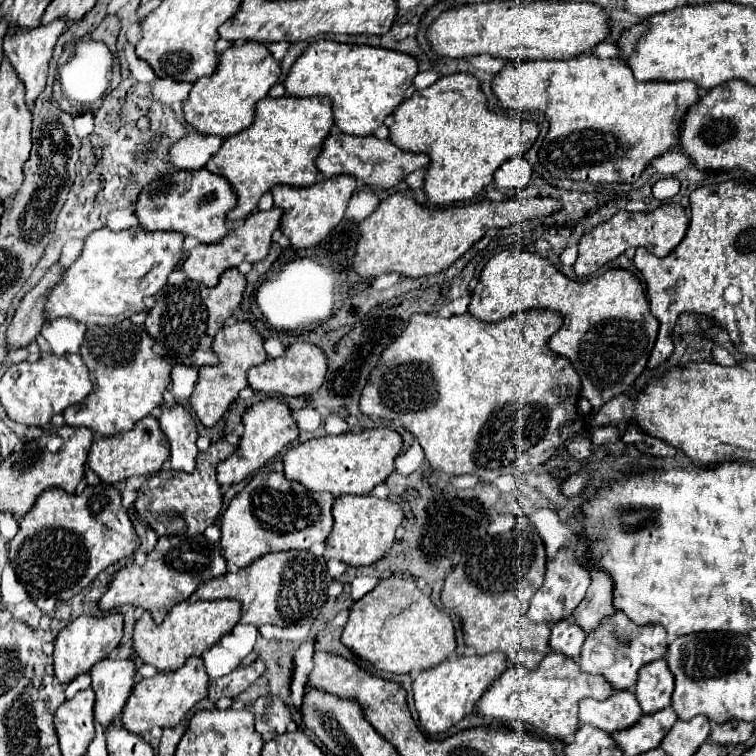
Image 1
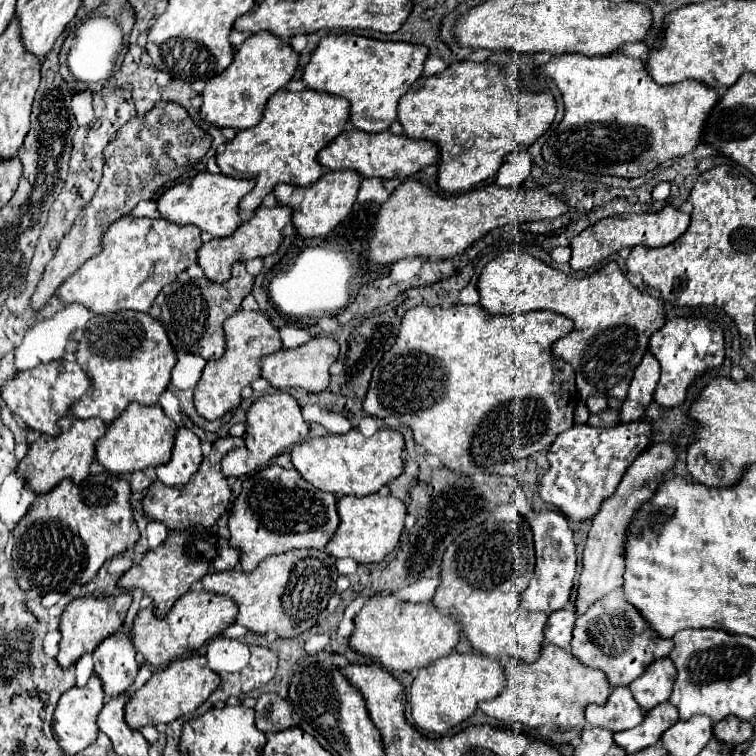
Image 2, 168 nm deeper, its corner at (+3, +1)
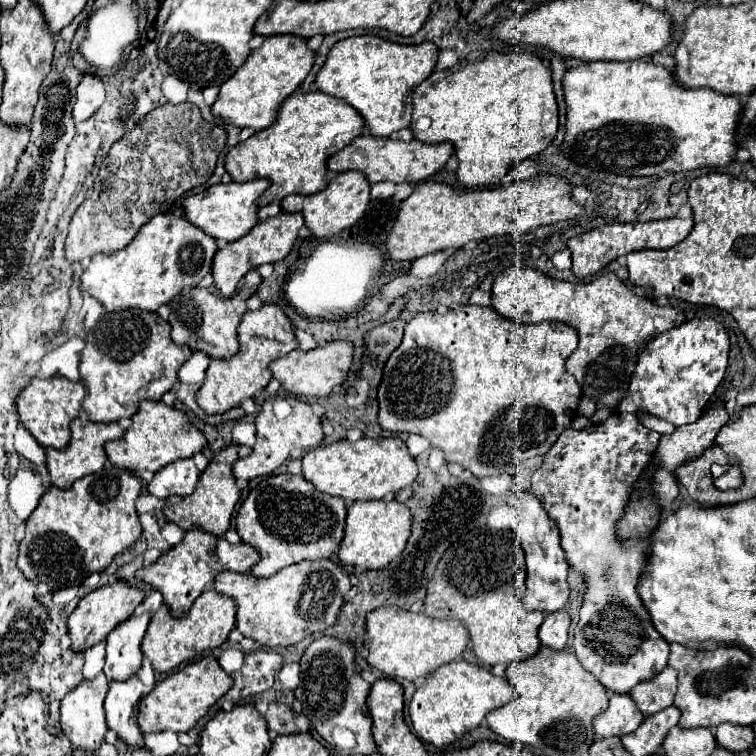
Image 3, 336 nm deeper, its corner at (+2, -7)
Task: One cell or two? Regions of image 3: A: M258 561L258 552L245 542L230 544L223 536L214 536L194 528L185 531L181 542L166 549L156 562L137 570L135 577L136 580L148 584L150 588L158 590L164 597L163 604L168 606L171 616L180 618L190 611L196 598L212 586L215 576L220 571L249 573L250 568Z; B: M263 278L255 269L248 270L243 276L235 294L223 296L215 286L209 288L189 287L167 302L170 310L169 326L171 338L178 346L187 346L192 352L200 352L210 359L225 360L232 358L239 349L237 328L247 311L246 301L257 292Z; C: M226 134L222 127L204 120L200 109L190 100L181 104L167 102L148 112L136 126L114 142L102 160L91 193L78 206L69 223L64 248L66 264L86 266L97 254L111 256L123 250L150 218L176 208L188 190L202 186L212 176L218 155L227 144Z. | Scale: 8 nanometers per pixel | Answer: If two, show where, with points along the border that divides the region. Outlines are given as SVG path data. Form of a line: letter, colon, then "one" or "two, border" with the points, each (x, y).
A: one
B: one
C: one

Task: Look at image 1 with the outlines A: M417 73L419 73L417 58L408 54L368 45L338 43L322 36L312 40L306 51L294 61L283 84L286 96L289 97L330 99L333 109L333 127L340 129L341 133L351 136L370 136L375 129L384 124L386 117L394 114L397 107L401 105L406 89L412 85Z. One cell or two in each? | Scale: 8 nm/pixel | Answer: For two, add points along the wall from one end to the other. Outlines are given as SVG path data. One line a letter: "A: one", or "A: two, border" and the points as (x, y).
A: one

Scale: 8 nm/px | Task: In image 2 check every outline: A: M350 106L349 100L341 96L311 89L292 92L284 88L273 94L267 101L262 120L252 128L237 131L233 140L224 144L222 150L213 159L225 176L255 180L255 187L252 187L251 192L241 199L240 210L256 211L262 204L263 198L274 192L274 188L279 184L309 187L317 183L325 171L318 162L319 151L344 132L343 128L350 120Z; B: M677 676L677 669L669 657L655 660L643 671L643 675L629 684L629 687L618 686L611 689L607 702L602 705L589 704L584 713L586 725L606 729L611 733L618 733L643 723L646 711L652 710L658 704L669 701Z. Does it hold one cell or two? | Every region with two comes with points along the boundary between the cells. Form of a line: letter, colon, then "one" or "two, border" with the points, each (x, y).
A: one
B: two, border (628, 687), (632, 697), (645, 711)

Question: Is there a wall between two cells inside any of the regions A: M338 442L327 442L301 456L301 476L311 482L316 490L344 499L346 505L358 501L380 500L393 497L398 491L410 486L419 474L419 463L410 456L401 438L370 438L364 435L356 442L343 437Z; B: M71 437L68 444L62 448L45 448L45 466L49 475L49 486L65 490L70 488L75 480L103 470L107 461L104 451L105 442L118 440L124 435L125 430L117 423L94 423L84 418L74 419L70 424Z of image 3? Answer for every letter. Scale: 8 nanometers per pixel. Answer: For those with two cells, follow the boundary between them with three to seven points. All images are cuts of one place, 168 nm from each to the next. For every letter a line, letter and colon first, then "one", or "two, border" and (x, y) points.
A: one
B: one

